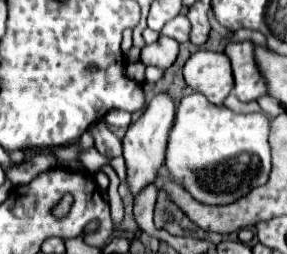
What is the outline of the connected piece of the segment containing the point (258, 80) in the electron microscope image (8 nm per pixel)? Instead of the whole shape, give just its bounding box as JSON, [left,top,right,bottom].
[225,42,267,102]

